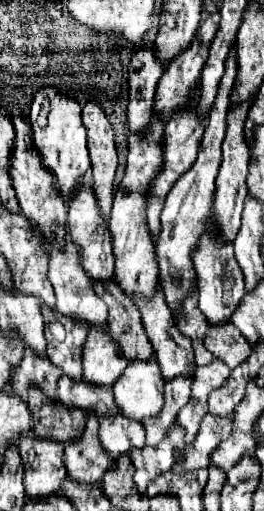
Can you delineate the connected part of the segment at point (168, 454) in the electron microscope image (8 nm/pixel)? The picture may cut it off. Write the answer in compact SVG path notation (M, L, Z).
M174 426L168 434L170 436L164 438L158 446L144 446L142 450L134 450L130 454L136 468L134 482L142 494L146 494L146 486L150 480L154 480L154 476L160 476L172 470L176 464L184 462L184 432L180 426Z

